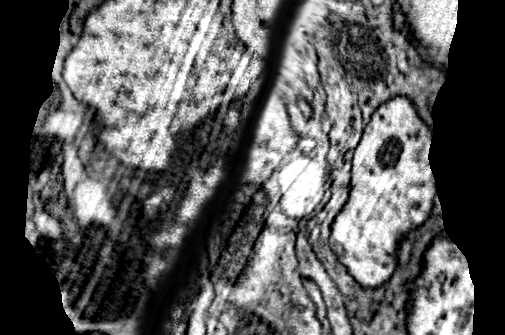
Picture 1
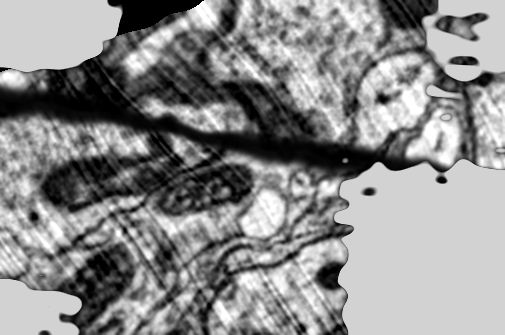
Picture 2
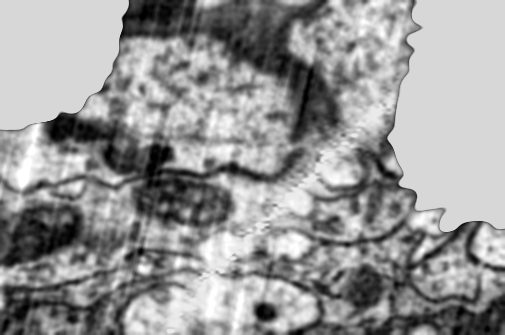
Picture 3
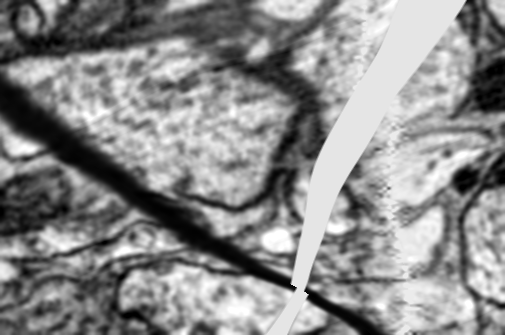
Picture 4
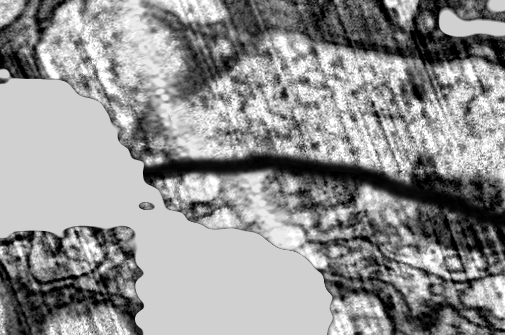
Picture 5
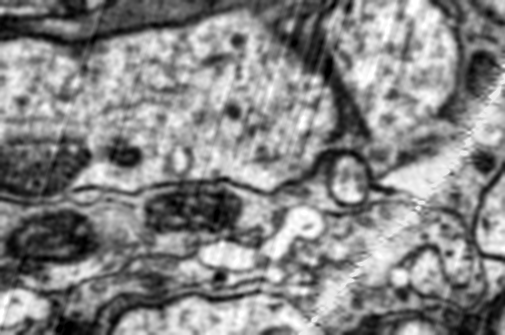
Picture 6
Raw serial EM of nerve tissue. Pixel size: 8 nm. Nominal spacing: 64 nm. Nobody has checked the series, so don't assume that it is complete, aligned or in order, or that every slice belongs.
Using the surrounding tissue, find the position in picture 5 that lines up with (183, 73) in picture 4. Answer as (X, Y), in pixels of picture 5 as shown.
(278, 77)

